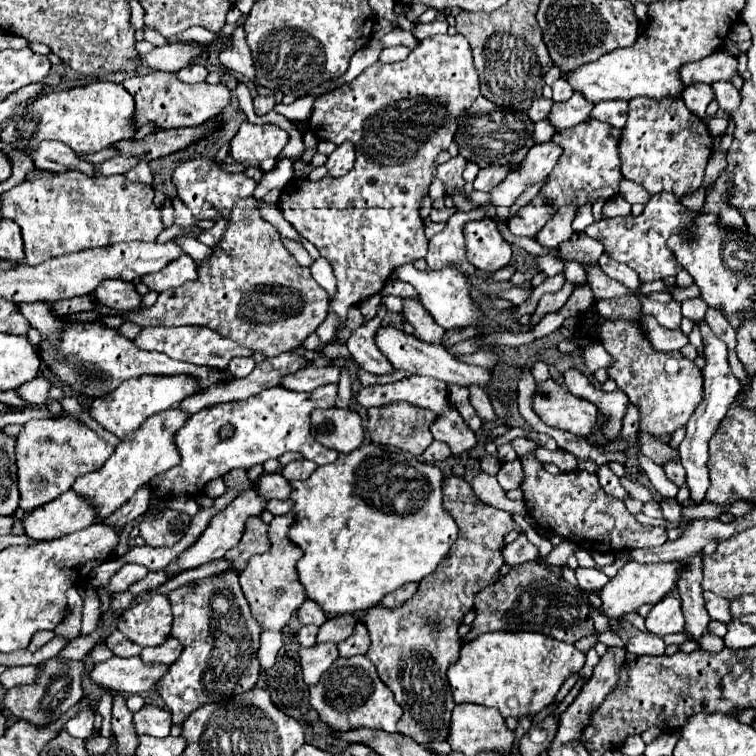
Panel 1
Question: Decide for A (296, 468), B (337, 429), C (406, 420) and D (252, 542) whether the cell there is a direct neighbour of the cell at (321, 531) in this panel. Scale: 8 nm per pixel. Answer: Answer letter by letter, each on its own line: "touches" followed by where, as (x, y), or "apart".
A: touches (305, 479)
B: touches (354, 449)
C: touches (394, 448)
D: apart

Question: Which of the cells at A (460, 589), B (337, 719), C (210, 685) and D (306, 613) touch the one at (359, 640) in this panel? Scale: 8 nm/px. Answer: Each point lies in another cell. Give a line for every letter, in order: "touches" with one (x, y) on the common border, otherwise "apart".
A: touches (367, 633)
B: touches (352, 655)
C: apart
D: apart

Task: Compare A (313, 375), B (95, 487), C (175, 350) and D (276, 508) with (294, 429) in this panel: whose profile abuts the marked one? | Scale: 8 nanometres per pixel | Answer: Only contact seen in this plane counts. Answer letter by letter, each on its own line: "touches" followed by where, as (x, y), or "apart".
A: touches (306, 391)
B: touches (177, 451)
C: apart
D: apart

